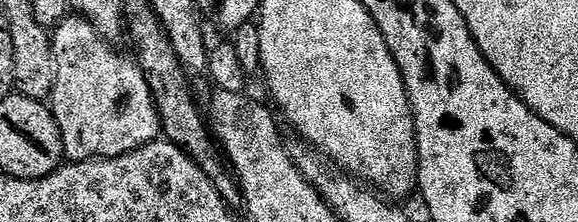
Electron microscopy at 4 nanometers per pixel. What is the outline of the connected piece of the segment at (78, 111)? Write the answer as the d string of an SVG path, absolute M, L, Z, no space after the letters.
M68 16L52 30L54 56L53 83L48 106L62 137L62 152L70 162L89 162L95 158L119 158L150 142L159 141L162 121L154 103L148 80L144 80L137 61L125 58L98 34L97 28L81 16Z

